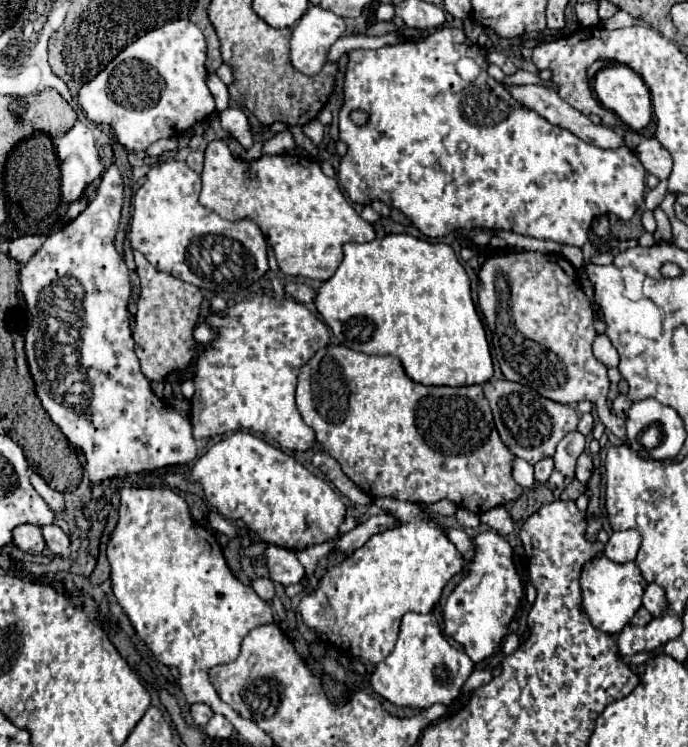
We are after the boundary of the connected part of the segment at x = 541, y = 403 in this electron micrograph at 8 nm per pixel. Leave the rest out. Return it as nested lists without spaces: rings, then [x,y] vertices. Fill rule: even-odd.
[[[506,379],[500,381],[488,381],[484,383],[484,395],[492,407],[494,423],[500,433],[502,443],[516,455],[526,459],[530,465],[538,463],[544,457],[552,457],[556,451],[556,445],[562,441],[562,437],[576,429],[578,415],[572,407],[550,401],[542,395],[538,395],[534,389],[524,387],[520,383],[512,383]]]

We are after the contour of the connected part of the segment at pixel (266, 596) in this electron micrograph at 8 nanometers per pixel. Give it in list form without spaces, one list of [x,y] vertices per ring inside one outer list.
[[[256,579],[256,581],[252,581],[252,589],[264,599],[264,601],[270,601],[272,597],[274,597],[274,593],[276,593],[276,587],[274,587],[274,581],[272,579]]]

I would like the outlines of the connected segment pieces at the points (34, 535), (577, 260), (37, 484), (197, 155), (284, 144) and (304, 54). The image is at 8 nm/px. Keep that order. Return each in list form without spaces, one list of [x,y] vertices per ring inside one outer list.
[[[18,525],[12,533],[12,539],[14,545],[26,553],[42,553],[42,549],[46,547],[38,525]]]
[[[565,245],[565,257],[577,269],[582,268],[584,265],[583,252],[578,247]]]
[[[28,467],[28,477],[30,477],[34,489],[36,489],[36,491],[42,495],[42,499],[52,507],[52,511],[62,513],[62,511],[64,511],[64,497],[62,497],[62,493],[56,491],[56,489],[52,489],[32,467]]]
[[[200,149],[192,151],[192,153],[188,155],[188,159],[186,159],[186,165],[188,165],[192,171],[200,173],[200,171],[202,171],[202,165],[204,165],[204,153],[202,153]]]
[[[284,129],[274,139],[270,139],[270,141],[264,143],[262,153],[264,155],[280,155],[280,153],[290,151],[290,149],[294,149],[294,137],[292,137],[292,133],[288,129]]]
[[[310,5],[296,23],[290,41],[292,65],[304,75],[316,75],[328,61],[330,47],[344,35],[346,23],[332,11]]]

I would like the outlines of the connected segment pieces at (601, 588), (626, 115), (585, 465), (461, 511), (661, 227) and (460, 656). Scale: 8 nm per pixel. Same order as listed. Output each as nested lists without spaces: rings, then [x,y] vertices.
[[[606,555],[592,557],[584,563],[580,573],[580,589],[582,589],[582,603],[580,609],[588,615],[590,623],[608,635],[616,635],[622,627],[632,619],[634,611],[642,605],[642,595],[646,589],[646,581],[638,571],[636,563],[614,563]]]
[[[614,63],[612,67],[600,69],[594,77],[594,93],[599,102],[617,114],[630,130],[639,132],[650,123],[652,118],[650,93],[644,87],[642,79],[630,67]]]
[[[582,453],[576,463],[576,479],[580,483],[586,483],[590,479],[590,475],[592,475],[592,459],[588,453]]]
[[[458,507],[458,511],[456,511],[456,521],[458,521],[458,525],[462,525],[462,527],[476,529],[476,527],[480,525],[480,515],[476,515],[476,513],[472,513],[472,511],[464,509],[464,507]]]
[[[656,207],[652,213],[654,213],[654,219],[658,223],[658,229],[654,233],[656,243],[672,243],[672,229],[670,229],[670,221],[668,221],[666,213],[660,207]]]
[[[406,613],[394,651],[376,665],[372,675],[372,689],[394,705],[428,709],[434,703],[452,703],[458,697],[460,687],[470,677],[472,669],[474,663],[470,657],[462,649],[452,647],[442,635],[434,613]]]

